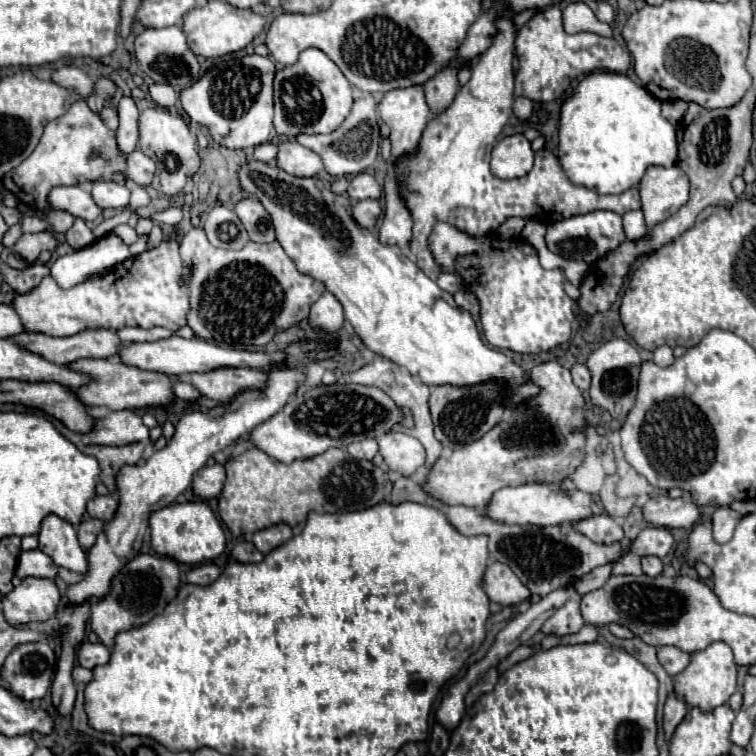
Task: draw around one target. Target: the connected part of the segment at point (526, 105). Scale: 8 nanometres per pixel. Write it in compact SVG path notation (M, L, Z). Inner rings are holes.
M515 98L513 112L519 120L527 120L531 116L531 110L533 110L533 104L531 104L529 98Z

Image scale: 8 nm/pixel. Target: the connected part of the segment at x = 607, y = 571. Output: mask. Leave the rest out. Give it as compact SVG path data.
M607 564L605 568L595 568L593 572L581 576L581 580L577 580L573 584L573 588L575 588L575 592L579 596L585 596L585 594L589 594L593 590L599 590L609 576L611 576L611 564Z

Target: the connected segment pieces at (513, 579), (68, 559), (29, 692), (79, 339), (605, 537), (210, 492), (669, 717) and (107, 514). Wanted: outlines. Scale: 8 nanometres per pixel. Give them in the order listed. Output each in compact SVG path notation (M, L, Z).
M501 562L489 564L483 578L483 586L491 602L497 602L501 606L521 604L531 596L531 590L517 578L517 574Z
M47 516L41 524L39 532L39 548L57 564L67 570L75 570L85 574L89 564L87 564L87 554L81 548L77 540L75 528L61 520L59 516Z
M47 640L21 644L1 668L5 672L3 682L17 696L25 696L25 700L41 700L53 682L55 664L57 656Z
M85 330L77 336L55 338L39 332L21 332L15 336L21 348L29 348L31 352L41 352L41 356L49 356L55 364L71 364L81 358L113 358L119 354L121 340L115 330Z
M599 514L599 516L591 516L589 520L581 520L581 524L573 524L573 528L577 528L577 532L589 536L589 540L597 542L597 544L615 544L623 540L623 528L617 524L617 520L613 520L607 514Z
M225 464L203 466L193 476L193 492L197 496L201 496L201 498L213 498L223 490L225 478L227 478Z
M675 692L669 694L667 702L665 702L665 716L663 716L663 728L665 728L665 736L667 740L671 738L671 734L675 732L677 724L683 720L683 716L687 714L689 706L683 698L679 698Z
M95 496L89 504L87 504L87 514L93 518L99 518L103 522L111 522L115 512L117 512L117 498L111 496Z

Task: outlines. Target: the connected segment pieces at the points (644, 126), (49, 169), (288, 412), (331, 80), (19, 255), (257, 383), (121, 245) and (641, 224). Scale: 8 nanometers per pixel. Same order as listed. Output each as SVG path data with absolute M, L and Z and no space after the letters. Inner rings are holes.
M593 72L585 76L573 94L563 102L559 116L559 148L557 156L565 174L573 184L593 188L601 194L625 192L639 184L647 166L673 166L677 160L675 126L661 114L661 102L643 86L635 84L627 74Z
M77 100L75 104L71 104L67 114L59 116L57 120L45 126L41 142L37 144L33 154L3 178L3 186L11 194L15 194L19 202L31 208L45 208L47 194L53 186L75 186L83 182L103 182L103 180L125 184L127 162L117 146L115 132L103 124L101 116L95 114L85 100ZM97 148L99 156L91 158L91 152Z
M333 384L295 394L275 416L259 424L249 440L279 462L291 464L297 458L323 454L329 448L347 448L351 442L377 438L391 432L399 422L403 422L403 410L383 390L361 384Z
M317 48L301 52L297 64L275 74L275 130L281 136L329 134L349 114L353 90L337 64Z
M45 230L45 232L37 232L37 234L23 234L17 244L11 248L5 248L1 252L1 260L5 264L9 264L11 268L27 268L31 266L39 254L43 250L51 250L59 246L59 238L55 236L55 232Z
M217 368L217 372L191 374L189 380L203 396L223 404L229 404L239 392L267 386L267 374L253 368Z
M109 232L107 236L97 238L91 246L57 258L51 266L51 276L61 288L71 288L89 276L109 272L115 264L121 264L129 256L131 252L127 244L115 232Z
M633 210L633 212L623 214L623 228L625 228L627 240L641 240L644 238L648 233L648 229L643 212Z

